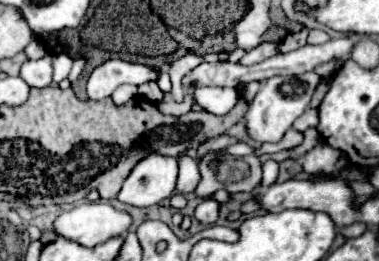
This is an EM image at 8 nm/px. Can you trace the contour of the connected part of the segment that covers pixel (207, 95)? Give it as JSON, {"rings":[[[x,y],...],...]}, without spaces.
{"rings":[[[198,83],[190,85],[190,93],[194,95],[196,105],[200,105],[202,109],[216,113],[216,115],[224,115],[228,113],[236,99],[238,99],[238,91],[236,89],[224,89],[224,87],[204,87]]]}

